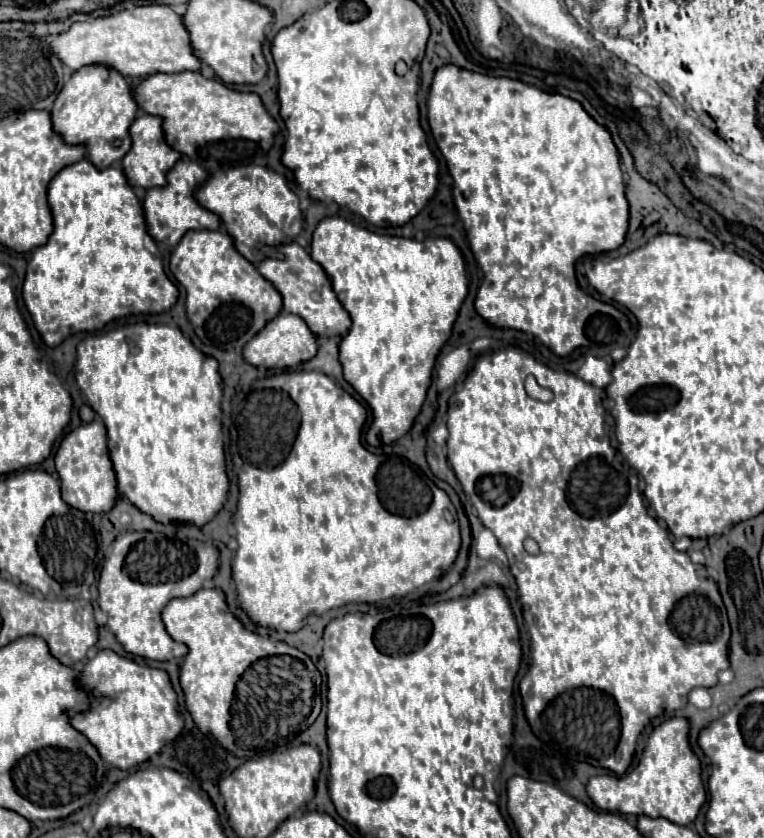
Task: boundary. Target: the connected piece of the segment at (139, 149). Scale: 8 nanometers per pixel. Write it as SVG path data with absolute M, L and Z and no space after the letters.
M138 115L130 125L130 139L132 139L132 147L122 159L122 171L128 183L132 187L144 187L144 189L166 185L166 173L176 165L176 161L180 159L180 153L166 145L160 117Z

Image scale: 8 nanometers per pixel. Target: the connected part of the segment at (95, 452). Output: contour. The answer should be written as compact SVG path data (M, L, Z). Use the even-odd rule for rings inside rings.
M96 417L92 423L80 425L68 435L64 435L56 457L56 471L60 475L62 499L80 511L106 513L116 501L116 479L112 471L112 461L106 449L106 429L104 423Z

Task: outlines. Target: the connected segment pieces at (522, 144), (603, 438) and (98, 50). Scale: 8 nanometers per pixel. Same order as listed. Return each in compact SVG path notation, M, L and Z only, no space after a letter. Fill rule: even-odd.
M444 65L434 73L434 81L432 81L430 95L428 95L428 123L430 123L434 141L440 149L440 153L444 155L448 171L454 179L452 197L454 197L454 205L458 209L458 217L464 223L464 231L468 235L470 249L474 253L476 263L484 271L484 279L482 279L482 285L480 285L480 289L476 293L476 301L474 301L476 313L500 329L516 329L516 331L534 335L558 357L570 355L578 347L598 347L598 345L610 345L610 343L622 341L626 331L630 329L626 315L622 311L618 311L614 305L596 301L590 295L582 293L574 279L574 261L580 255L595 256L604 251L618 249L624 243L624 235L628 229L628 203L624 197L620 159L618 159L618 151L616 151L616 145L614 145L608 129L598 125L582 109L582 105L570 97L544 93L544 91L524 85L522 81L516 81L516 79L488 77L482 73L460 69L456 65Z
M502 349L502 351L486 353L486 355L482 355L482 357L476 361L476 365L474 365L474 369L470 371L468 379L464 381L462 389L456 391L454 397L452 397L454 405L448 409L448 415L446 415L446 425L448 425L448 433L450 433L450 435L448 435L448 441L446 441L446 449L448 449L448 461L450 461L450 465L452 465L454 473L456 473L456 479L458 479L460 485L464 487L464 493L466 493L466 497L470 499L470 503L476 507L480 521L484 523L484 527L488 527L488 529L496 535L498 545L506 551L510 571L512 571L512 575L514 575L514 579L516 579L516 585L518 585L518 597L520 597L520 601L522 601L522 615L524 615L524 621L526 621L528 631L530 631L530 641L532 641L532 663L534 663L534 665L530 665L530 669L526 671L526 675L524 675L522 681L520 681L522 707L524 707L524 715L526 715L528 725L532 727L534 735L536 735L538 739L542 739L544 743L562 743L562 747L566 747L566 751L574 751L574 755L582 755L582 759L586 759L586 763L590 763L590 765L594 765L594 767L608 769L608 771L612 771L612 773L616 773L616 775L622 775L622 773L626 773L626 769L628 769L630 763L632 763L638 735L644 731L644 727L646 727L654 717L658 717L658 715L662 713L662 709L664 709L664 711L676 711L676 709L682 709L682 707L686 705L686 697L688 697L688 693L690 693L694 687L714 687L714 685L718 683L718 671L728 669L730 625L728 625L728 617L726 617L726 609L724 609L722 597L720 597L720 593L718 593L718 585L714 583L714 579L708 579L706 567L704 567L704 565L694 565L686 553L680 553L680 551L674 549L672 541L668 539L668 531L662 529L662 527L658 525L658 521L656 521L656 519L646 511L646 507L644 507L642 495L640 495L640 491L638 491L638 475L636 475L632 469L630 469L630 473L628 473L628 469L626 469L622 463L618 463L618 459L616 459L616 449L610 445L610 433L606 435L606 429L604 429L604 425L606 425L606 423L604 423L604 415L606 415L606 411L604 411L602 403L600 403L600 401L602 401L600 397L602 397L602 391L600 391L598 387L588 385L588 383L582 381L582 379L576 379L576 375L552 371L552 369L548 369L546 365L542 365L542 363L538 363L538 361L534 361L534 359L526 357L526 355L522 355L522 353L516 351L516 349ZM528 375L534 375L536 381L538 381L538 385L550 389L550 391L554 393L554 399L548 401L548 403L544 403L544 401L536 401L536 399L528 397L526 391L524 391L524 377L528 377ZM526 537L532 537L532 539L540 545L540 553L538 553L538 555L526 555L526 551L524 551L524 539L526 539Z
M132 1L111 8L98 9L89 21L76 22L64 33L50 41L50 53L70 69L78 71L84 65L104 65L124 77L140 79L154 73L198 71L200 59L192 55L188 31L170 7L164 5L136 5Z

